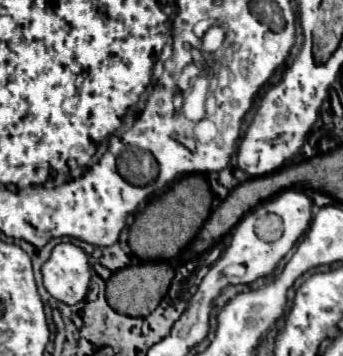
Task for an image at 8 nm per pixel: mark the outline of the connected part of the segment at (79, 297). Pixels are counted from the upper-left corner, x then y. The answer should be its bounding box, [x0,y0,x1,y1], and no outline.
[43,243,91,305]

